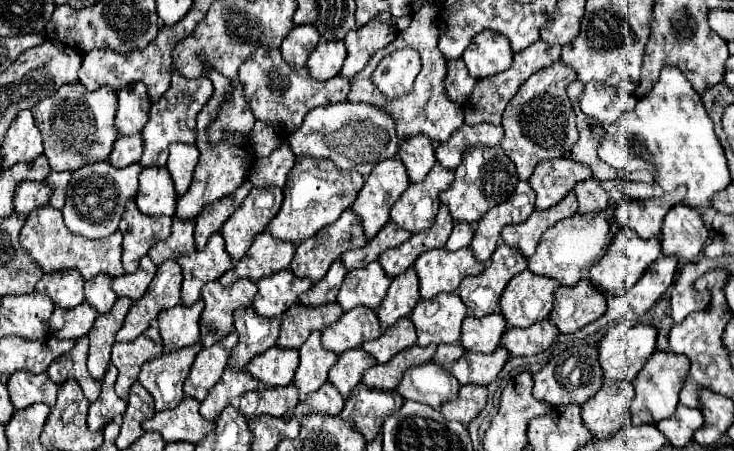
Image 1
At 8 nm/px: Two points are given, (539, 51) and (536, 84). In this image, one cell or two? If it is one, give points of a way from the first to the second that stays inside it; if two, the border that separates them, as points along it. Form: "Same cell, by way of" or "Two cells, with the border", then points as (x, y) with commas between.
Two cells, with the border (502, 125), (502, 116), (509, 101), (525, 84), (525, 81), (531, 75), (537, 73), (537, 71), (560, 60)

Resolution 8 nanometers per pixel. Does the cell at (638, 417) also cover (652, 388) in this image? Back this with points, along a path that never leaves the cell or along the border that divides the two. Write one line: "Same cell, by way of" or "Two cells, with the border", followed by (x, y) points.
Same cell, by way of (640, 401)

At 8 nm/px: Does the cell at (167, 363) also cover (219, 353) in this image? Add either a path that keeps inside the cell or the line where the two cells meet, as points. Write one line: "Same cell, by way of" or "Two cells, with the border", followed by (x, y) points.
Two cells, with the border (184, 396), (183, 385), (189, 376), (191, 365), (195, 362), (202, 347)

